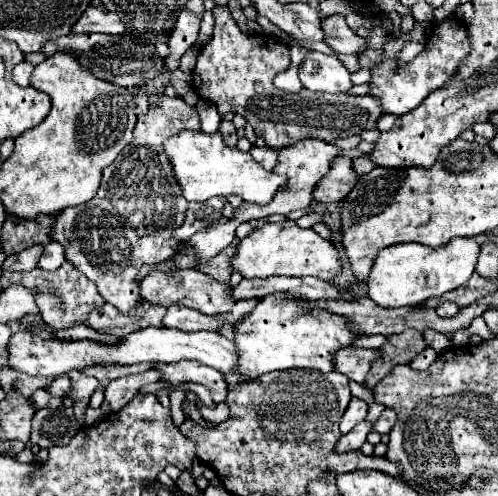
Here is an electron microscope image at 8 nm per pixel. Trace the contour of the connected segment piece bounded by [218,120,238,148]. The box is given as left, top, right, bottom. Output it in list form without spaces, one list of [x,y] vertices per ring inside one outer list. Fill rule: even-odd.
[[[222,120],[218,130],[222,132],[224,140],[228,140],[228,146],[232,146],[232,148],[234,148],[234,146],[236,146],[236,142],[238,142],[238,134],[236,134],[236,128],[234,128],[234,124],[232,124],[232,122],[228,122],[228,120]]]

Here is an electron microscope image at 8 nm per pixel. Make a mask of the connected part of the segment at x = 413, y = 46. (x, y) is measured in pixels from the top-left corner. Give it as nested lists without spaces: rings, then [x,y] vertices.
[[[408,42],[408,44],[404,46],[404,50],[398,54],[398,62],[400,62],[400,66],[412,62],[422,50],[424,50],[424,46],[420,46],[420,44],[416,44],[416,42]]]

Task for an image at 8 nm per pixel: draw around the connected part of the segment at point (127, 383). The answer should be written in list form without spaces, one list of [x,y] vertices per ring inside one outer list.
[[[150,368],[142,374],[130,374],[130,376],[122,376],[122,378],[116,378],[112,380],[108,386],[106,386],[106,392],[104,392],[104,402],[102,402],[102,412],[104,414],[112,414],[112,412],[118,412],[120,408],[124,408],[134,396],[136,392],[144,386],[144,384],[150,384],[150,382],[158,382],[162,376],[160,370],[156,368]]]

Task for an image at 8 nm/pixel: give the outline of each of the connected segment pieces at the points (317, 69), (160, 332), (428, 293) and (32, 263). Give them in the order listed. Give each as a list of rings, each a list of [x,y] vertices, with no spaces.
[[[310,52],[298,70],[302,86],[312,92],[332,92],[344,94],[354,84],[350,72],[336,56],[326,56],[320,52]]]
[[[146,328],[128,334],[118,344],[104,344],[96,340],[42,340],[30,332],[18,332],[10,338],[10,366],[18,372],[30,376],[60,376],[70,370],[82,370],[100,364],[120,364],[130,366],[138,362],[180,362],[180,360],[200,360],[206,366],[220,370],[222,374],[232,374],[238,368],[236,346],[216,332],[180,332],[170,328]]]
[[[472,238],[452,240],[444,248],[430,248],[422,244],[398,244],[388,246],[378,252],[374,266],[368,278],[368,296],[384,308],[400,308],[400,306],[416,306],[428,298],[444,296],[460,286],[464,286],[476,270],[476,262],[480,256],[480,244]]]
[[[30,246],[26,250],[22,250],[20,254],[14,254],[14,256],[8,256],[6,262],[4,262],[4,270],[12,270],[12,272],[30,272],[36,268],[38,260],[40,260],[40,254],[42,254],[42,246]]]

